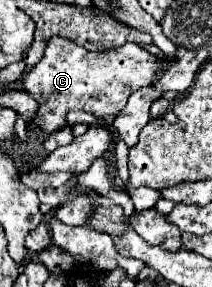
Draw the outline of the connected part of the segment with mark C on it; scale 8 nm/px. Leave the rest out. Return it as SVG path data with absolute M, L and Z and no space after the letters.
M53 37L43 59L23 79L23 87L39 103L33 125L53 133L65 127L65 115L69 109L83 109L95 117L117 117L129 95L151 85L159 73L163 73L163 67L157 57L139 49L135 43L127 43L115 51L91 53L73 41Z

